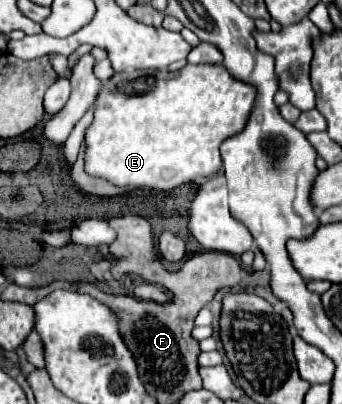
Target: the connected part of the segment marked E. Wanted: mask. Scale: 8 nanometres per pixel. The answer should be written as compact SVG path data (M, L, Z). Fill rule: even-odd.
M185 65L183 69L175 71L175 73L167 73L167 71L155 71L155 69L131 69L131 71L121 71L115 73L115 77L103 85L103 91L99 93L99 99L95 101L95 119L91 123L91 127L85 133L85 141L87 141L87 153L85 153L85 171L89 175L99 175L103 179L109 179L115 185L131 185L131 187L151 187L151 189L161 189L161 191L169 191L175 189L183 183L191 183L197 177L211 177L221 169L221 157L219 157L219 145L237 135L239 131L243 131L249 113L253 109L257 97L257 89L251 87L245 81L239 81L235 77L229 75L229 71L223 65Z

